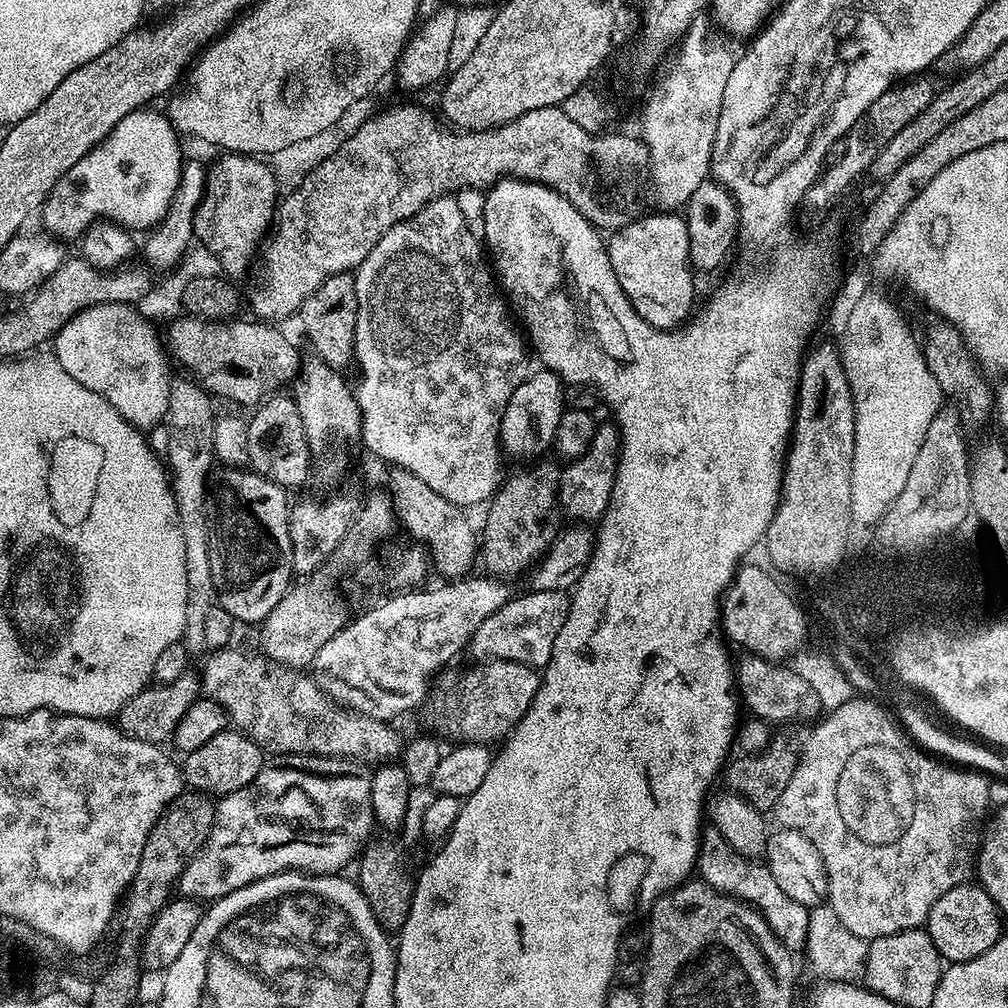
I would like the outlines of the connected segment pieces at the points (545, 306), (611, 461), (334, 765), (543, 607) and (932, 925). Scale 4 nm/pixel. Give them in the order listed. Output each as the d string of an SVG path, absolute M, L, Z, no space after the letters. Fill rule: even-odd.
M502 179L487 189L482 236L485 241L488 239L486 248L492 251L490 260L503 291L520 304L526 336L531 351L540 355L540 364L560 377L565 385L589 384L597 388L608 403L608 412L614 414L618 410L620 384L628 377L628 368L636 364L632 356L632 323L636 313L628 297L614 283L601 233L574 210L571 199L563 191L546 184Z
M601 423L595 434L588 444L587 451L583 455L573 459L569 464L564 466L560 473L560 482L557 488L557 499L559 507L572 518L573 521L581 522L584 524L592 524L599 521L605 512L606 506L609 504L609 496L613 490L613 482L616 480L616 458L619 453L619 431L615 425L611 423Z
M293 755L291 758L285 759L285 764L265 763L253 783L242 786L238 790L234 790L229 796L223 797L215 805L214 808L214 826L210 830L210 834L206 838L206 842L202 846L202 850L192 861L186 866L186 870L180 875L180 883L178 892L183 899L195 900L197 902L215 902L221 900L226 894L230 894L234 890L238 890L247 884L253 884L256 880L261 880L267 876L273 876L279 872L307 872L309 874L336 874L344 868L348 863L355 861L360 856L370 837L373 835L374 819L371 806L371 782L367 775L355 776L352 772L340 772L342 766L339 759L325 759L323 756L312 755Z
M532 590L525 596L513 595L496 612L490 614L488 618L477 628L470 643L470 651L477 656L477 661L484 662L490 660L512 660L516 664L526 664L537 670L543 669L548 659L552 657L554 650L554 638L558 630L564 625L564 619L568 616L569 601L563 591L539 591Z
M965 882L938 898L928 920L931 940L941 959L947 963L966 962L988 951L1002 933L996 906L990 904L979 885ZM951 928L953 931L951 932Z

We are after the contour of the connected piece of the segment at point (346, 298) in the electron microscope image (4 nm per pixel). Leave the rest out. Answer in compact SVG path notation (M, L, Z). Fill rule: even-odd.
M336 272L327 276L302 302L298 319L312 343L311 351L320 358L326 366L335 370L353 363L353 348L355 346L355 318L358 314L358 298L355 294L355 282L348 272Z

